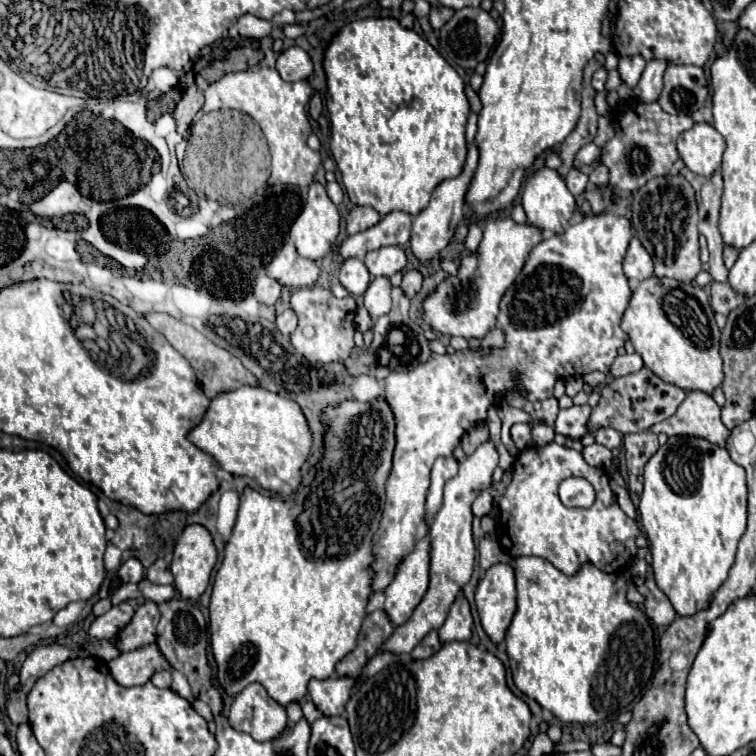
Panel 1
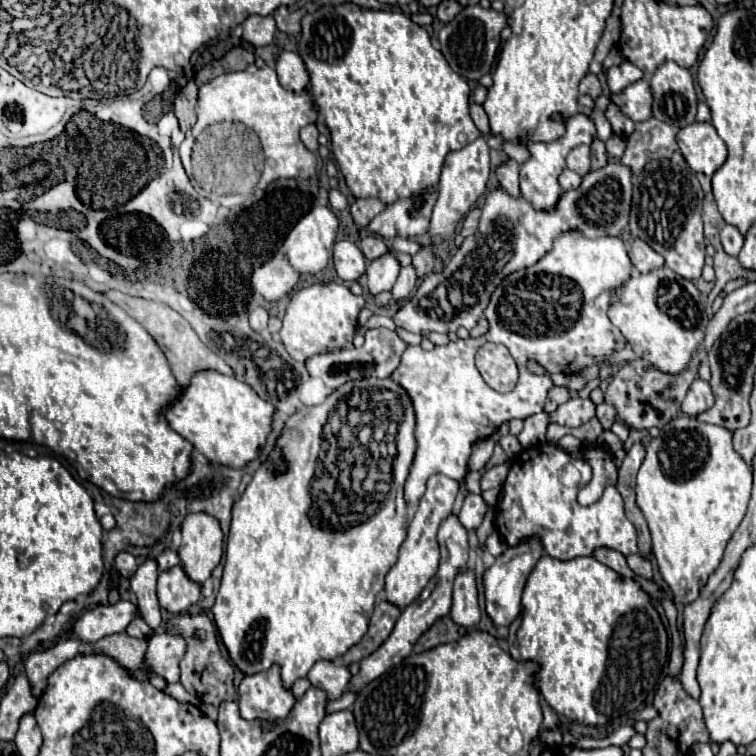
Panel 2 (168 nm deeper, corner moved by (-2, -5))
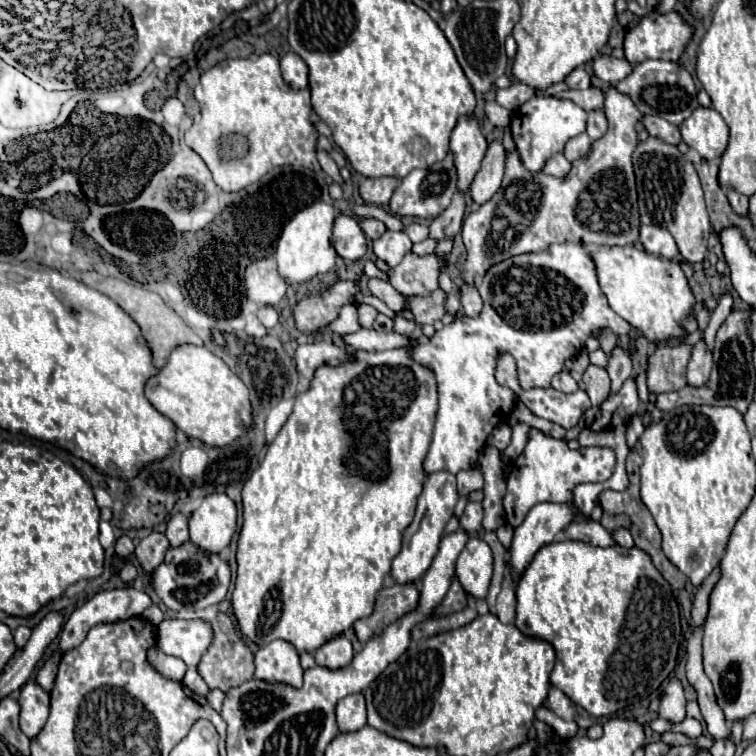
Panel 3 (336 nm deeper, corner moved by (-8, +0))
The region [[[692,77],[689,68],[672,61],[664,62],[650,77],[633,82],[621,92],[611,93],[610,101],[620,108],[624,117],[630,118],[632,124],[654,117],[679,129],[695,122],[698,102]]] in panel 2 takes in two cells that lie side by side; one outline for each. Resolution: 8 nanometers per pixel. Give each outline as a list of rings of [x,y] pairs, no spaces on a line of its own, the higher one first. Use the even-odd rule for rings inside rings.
[[[668,61],[649,77],[652,117],[678,129],[695,122],[697,93],[689,68]]]
[[[643,77],[638,82],[626,86],[624,90],[611,93],[610,101],[620,108],[623,116],[627,116],[632,124],[645,122],[652,117],[652,94],[649,77]]]

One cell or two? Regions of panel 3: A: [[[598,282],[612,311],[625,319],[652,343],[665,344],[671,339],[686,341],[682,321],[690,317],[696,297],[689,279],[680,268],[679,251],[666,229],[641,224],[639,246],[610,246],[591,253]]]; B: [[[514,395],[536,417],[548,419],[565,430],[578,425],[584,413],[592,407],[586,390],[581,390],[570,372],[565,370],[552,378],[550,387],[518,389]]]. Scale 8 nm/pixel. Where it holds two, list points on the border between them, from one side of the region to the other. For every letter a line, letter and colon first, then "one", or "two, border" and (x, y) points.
A: two, border (639, 245), (653, 255), (677, 260)
B: two, border (550, 386), (567, 393), (579, 389)

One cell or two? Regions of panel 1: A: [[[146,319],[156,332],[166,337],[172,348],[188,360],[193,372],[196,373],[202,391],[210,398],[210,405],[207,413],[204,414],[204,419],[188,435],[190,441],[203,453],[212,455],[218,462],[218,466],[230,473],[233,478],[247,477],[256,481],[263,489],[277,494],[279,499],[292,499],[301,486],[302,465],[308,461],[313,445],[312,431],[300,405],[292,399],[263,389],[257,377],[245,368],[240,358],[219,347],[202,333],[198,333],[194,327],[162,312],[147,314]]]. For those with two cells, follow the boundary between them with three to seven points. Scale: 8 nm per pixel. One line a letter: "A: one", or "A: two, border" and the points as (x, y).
A: two, border (259, 386), (245, 384), (222, 392), (210, 400)

